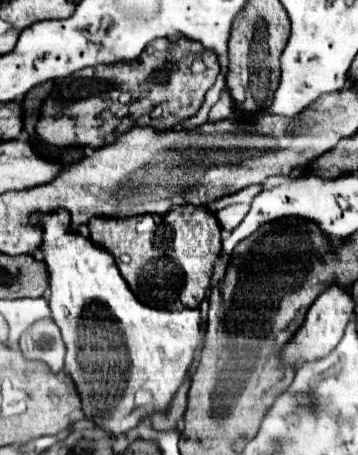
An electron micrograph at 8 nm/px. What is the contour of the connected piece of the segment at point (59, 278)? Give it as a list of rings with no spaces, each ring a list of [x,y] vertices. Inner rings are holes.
[[[55,212],[45,218],[41,254],[49,268],[51,318],[59,326],[67,346],[63,372],[75,382],[85,418],[93,420],[95,426],[103,428],[105,432],[111,432],[111,436],[119,436],[133,430],[143,418],[149,418],[155,412],[165,412],[175,392],[183,384],[197,348],[201,346],[201,310],[185,308],[181,312],[169,312],[143,306],[131,294],[111,254],[95,246],[91,238],[69,232],[67,212]]]

